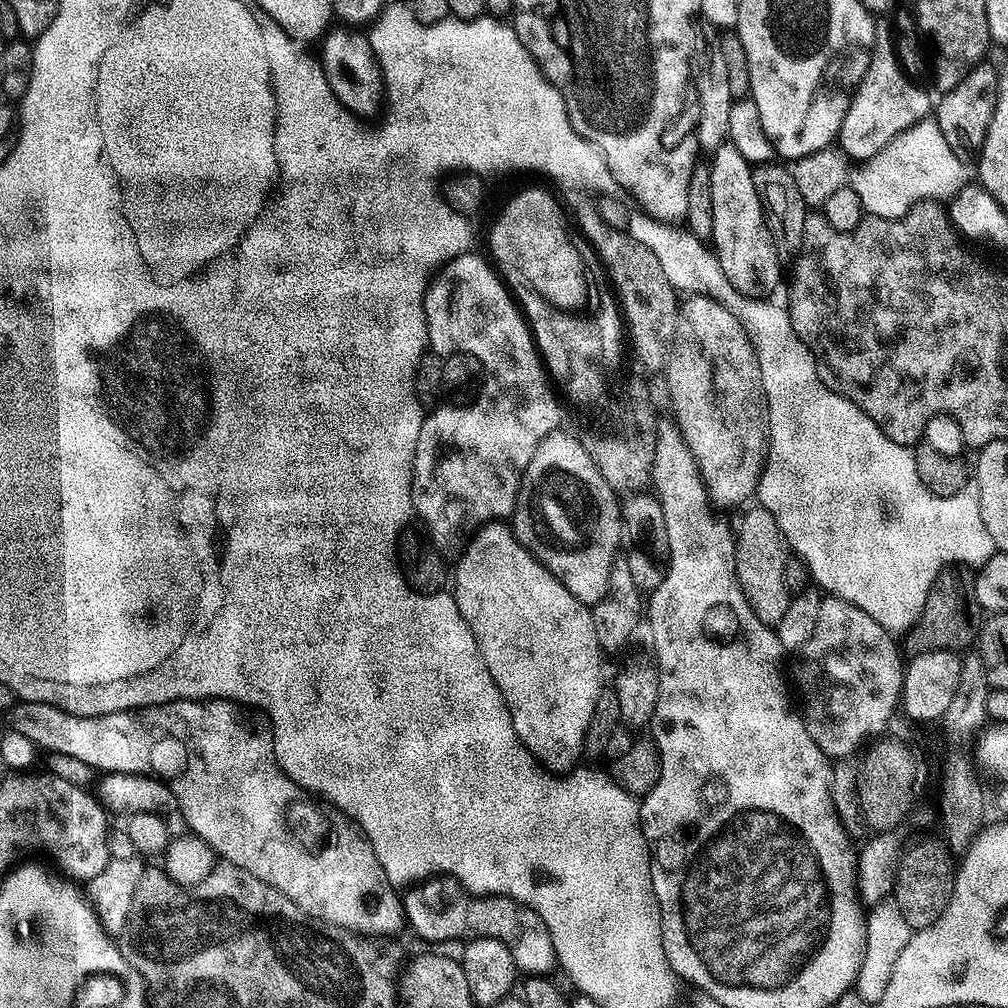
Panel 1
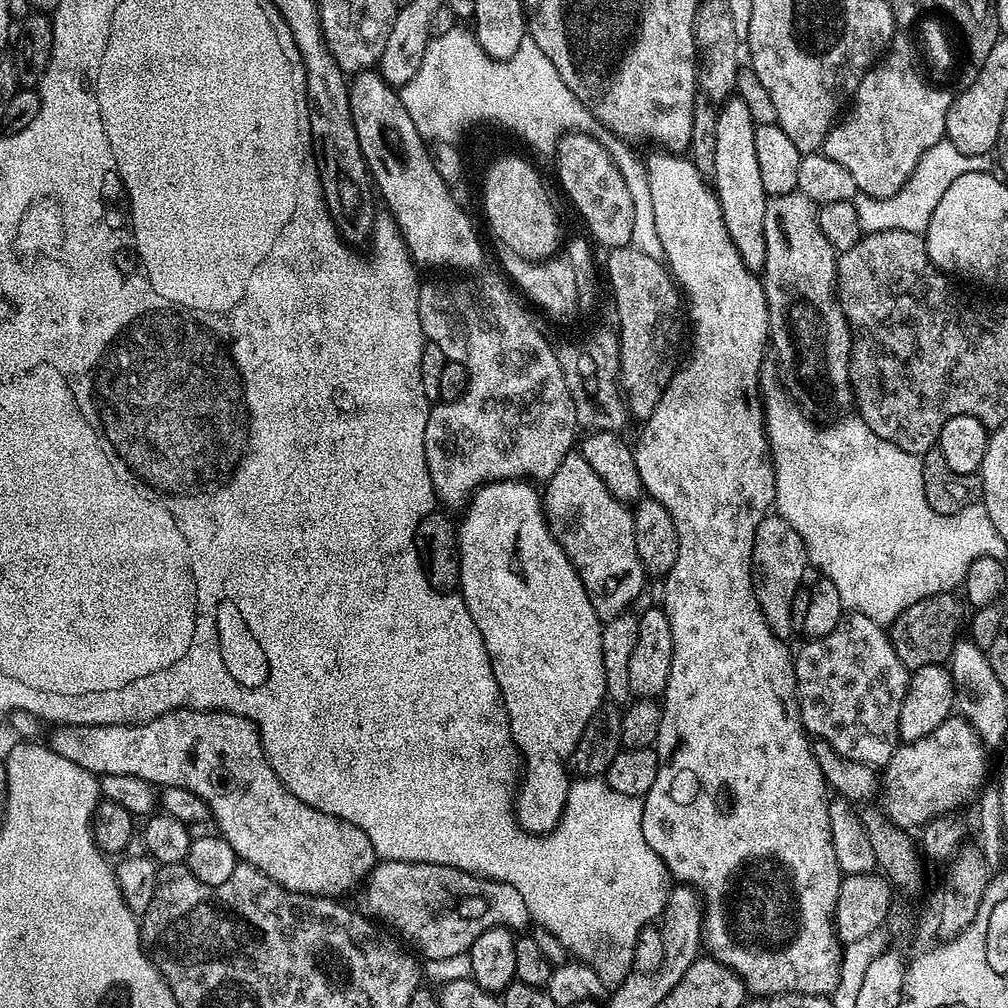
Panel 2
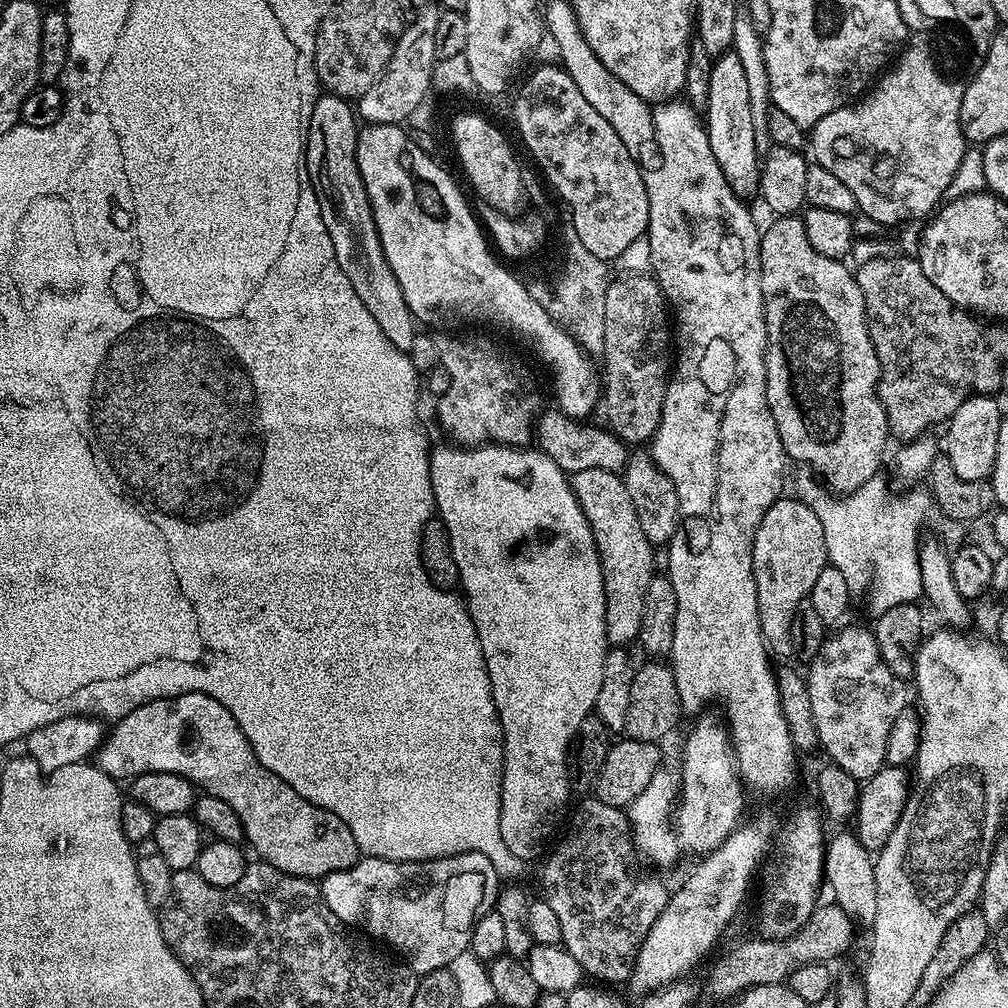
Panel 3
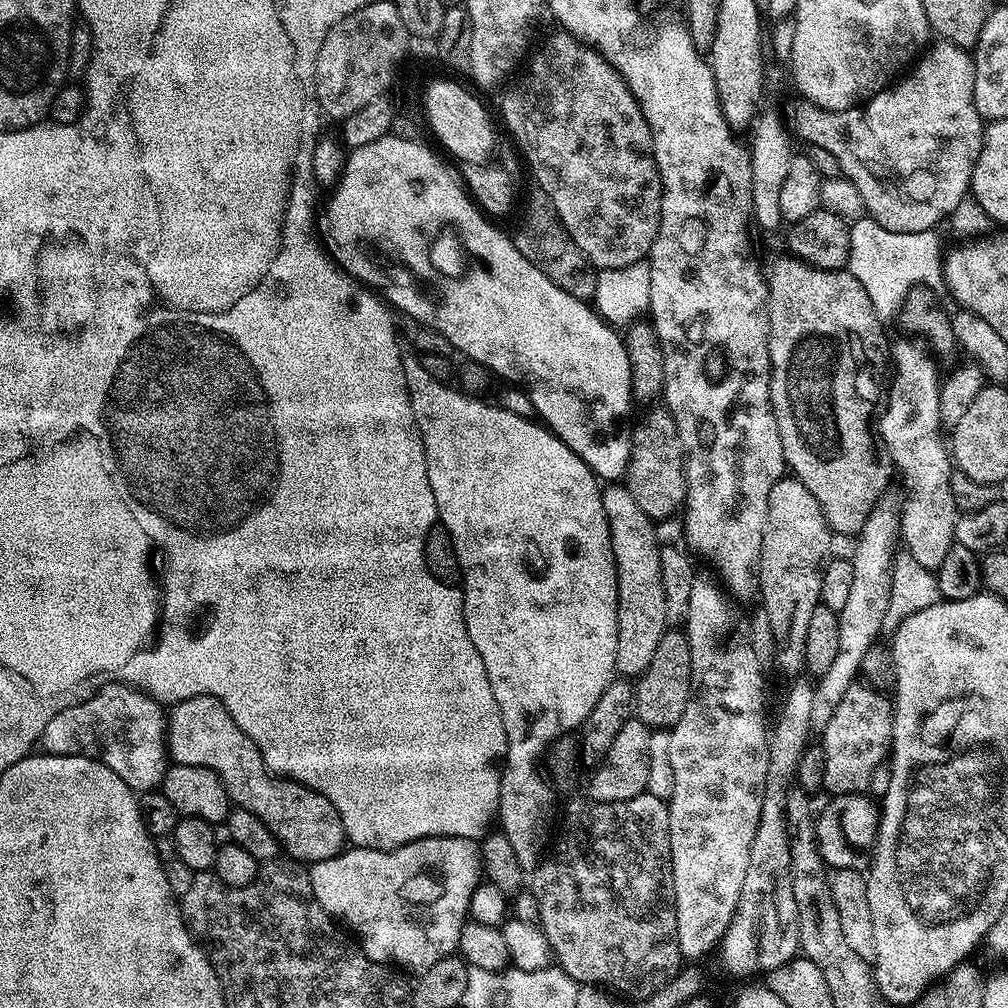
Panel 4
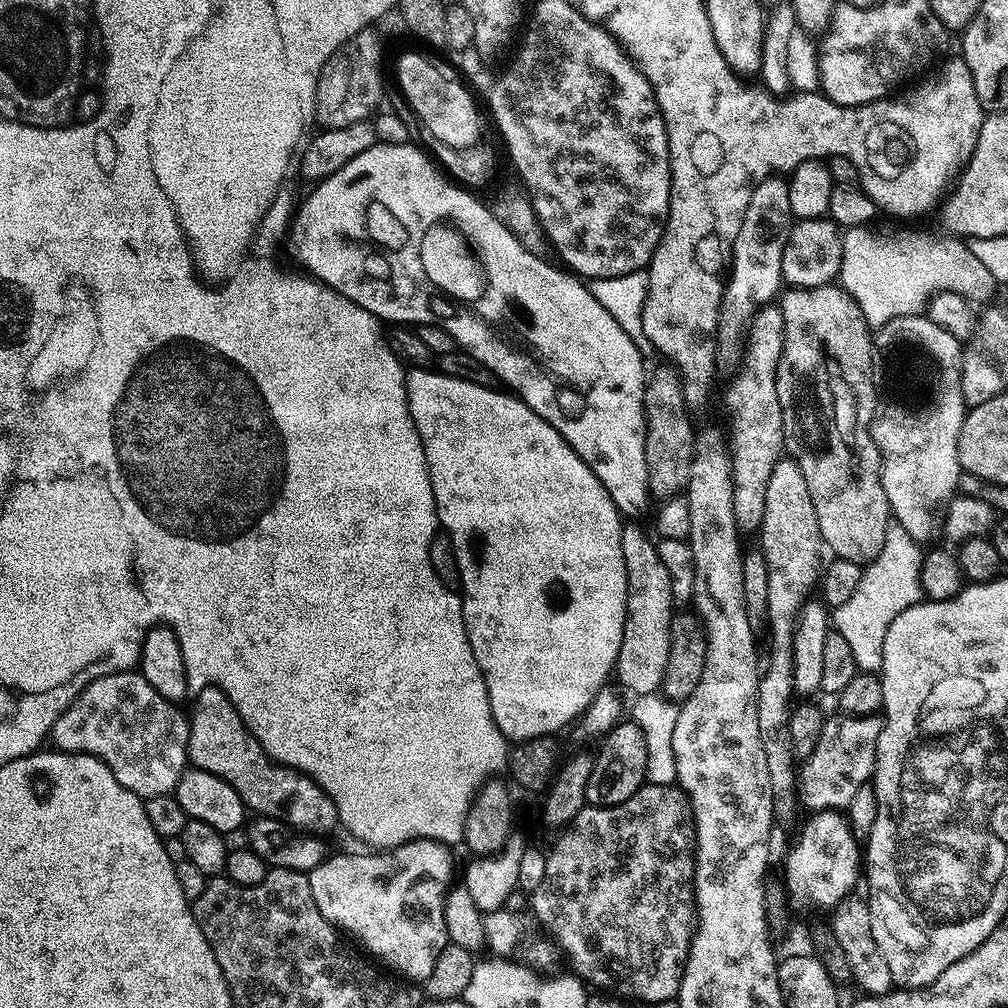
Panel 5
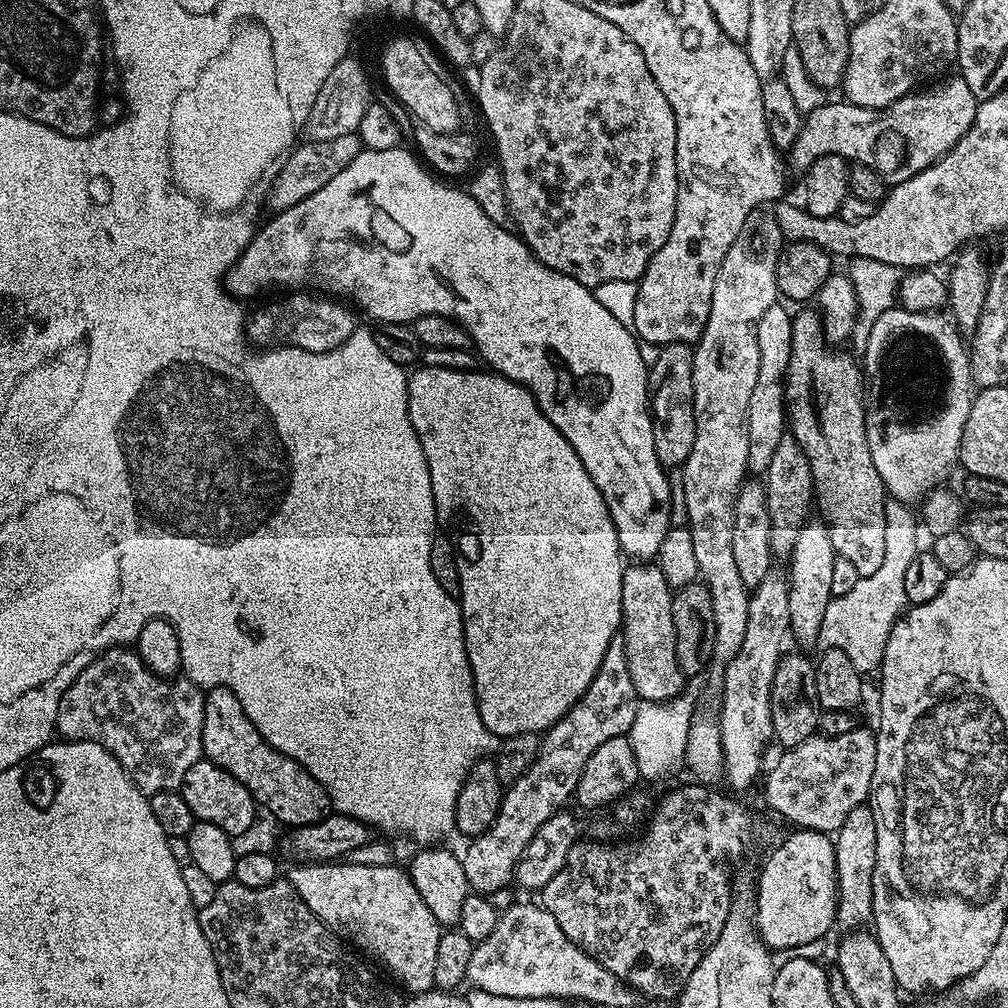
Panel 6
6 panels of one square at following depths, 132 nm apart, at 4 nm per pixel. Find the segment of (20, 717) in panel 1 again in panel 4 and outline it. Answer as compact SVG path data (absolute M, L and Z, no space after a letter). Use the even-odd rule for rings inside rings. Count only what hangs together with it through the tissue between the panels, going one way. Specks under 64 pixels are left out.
M193 694L185 700L175 701L166 716L166 752L177 764L186 766L202 766L213 768L226 786L229 801L235 807L250 810L265 826L272 831L277 845L284 848L291 859L311 866L322 862L326 858L339 856L346 848L344 834L344 819L338 814L334 804L326 796L314 788L307 788L299 780L289 780L280 774L273 774L269 765L264 762L264 755L258 750L254 740L240 729L234 722L231 711L225 706L224 701L214 694Z

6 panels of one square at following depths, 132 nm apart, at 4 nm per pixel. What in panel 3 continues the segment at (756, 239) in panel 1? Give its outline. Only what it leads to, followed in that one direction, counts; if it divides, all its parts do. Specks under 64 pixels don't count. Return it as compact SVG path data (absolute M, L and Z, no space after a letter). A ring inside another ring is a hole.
M731 50L725 52L723 56L715 57L712 65L710 94L706 109L706 127L710 138L710 150L714 150L714 158L718 158L718 166L722 166L722 172L726 174L726 182L730 182L734 194L741 198L755 197L760 191L762 152L756 147L754 118L750 114L750 89L746 87L746 74L742 72L742 62Z

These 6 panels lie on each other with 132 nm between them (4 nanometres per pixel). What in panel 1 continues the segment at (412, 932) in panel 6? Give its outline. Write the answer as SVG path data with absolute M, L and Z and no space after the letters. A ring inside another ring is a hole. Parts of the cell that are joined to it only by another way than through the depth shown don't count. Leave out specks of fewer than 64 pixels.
M441 874L405 891L402 903L407 923L424 940L456 940L461 936L461 941L467 942L494 938L510 950L517 969L529 977L543 977L557 967L554 942L540 915L509 896L462 894L459 880Z

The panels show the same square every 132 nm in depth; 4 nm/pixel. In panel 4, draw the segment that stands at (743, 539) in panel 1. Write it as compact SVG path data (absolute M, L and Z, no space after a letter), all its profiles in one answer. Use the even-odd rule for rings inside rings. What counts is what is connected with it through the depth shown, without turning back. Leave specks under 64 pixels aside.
M795 478L777 482L768 495L766 526L762 534L760 551L760 586L758 600L766 618L770 618L770 631L774 634L775 667L796 678L805 671L806 632L814 608L820 602L822 574L829 559L828 547L834 539L818 498Z

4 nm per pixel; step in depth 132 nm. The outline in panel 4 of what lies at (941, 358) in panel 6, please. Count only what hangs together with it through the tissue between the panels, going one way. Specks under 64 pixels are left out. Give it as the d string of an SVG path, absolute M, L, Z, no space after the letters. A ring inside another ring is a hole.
M900 338L904 340L893 339L890 344L890 364L896 367L896 373L892 376L892 385L887 385L886 388L886 403L883 405L882 411L878 417L878 436L882 441L883 447L887 448L889 456L892 458L892 463L900 472L904 475L904 488L908 493L903 493L902 507L900 509L900 539L903 547L911 554L913 558L919 563L919 565L933 570L942 566L943 560L946 559L946 553L950 550L950 546L956 543L956 521L958 519L958 509L954 502L954 494L950 490L950 478L954 471L954 461L950 455L949 449L940 441L937 433L942 430L940 422L940 415L938 414L938 394L940 393L940 386L942 383L942 374L936 370L933 355L925 348L923 343L916 341L912 338Z

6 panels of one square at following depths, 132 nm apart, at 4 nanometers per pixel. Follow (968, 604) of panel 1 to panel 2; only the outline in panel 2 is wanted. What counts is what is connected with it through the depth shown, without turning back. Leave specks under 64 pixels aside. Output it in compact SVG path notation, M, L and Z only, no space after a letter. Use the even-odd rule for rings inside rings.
M955 591L939 592L936 596L927 596L918 602L914 602L914 606L910 606L905 612L898 614L898 618L893 620L890 625L890 635L894 646L894 654L898 654L902 666L915 670L931 664L944 664L952 654L954 637L957 635L955 632L960 627L962 629L965 627L966 613L964 614L964 608L966 609L965 601Z

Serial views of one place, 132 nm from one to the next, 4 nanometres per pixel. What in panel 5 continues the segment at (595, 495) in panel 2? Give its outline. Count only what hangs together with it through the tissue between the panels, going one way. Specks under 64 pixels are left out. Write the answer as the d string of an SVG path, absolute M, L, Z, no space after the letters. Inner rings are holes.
M625 523L622 530L622 558L626 558L628 601L624 637L614 669L615 679L620 679L619 687L625 693L632 692L633 697L661 691L666 674L666 658L670 654L674 615L670 574L662 558L658 558L657 541L651 535L648 537L636 524L639 523Z

